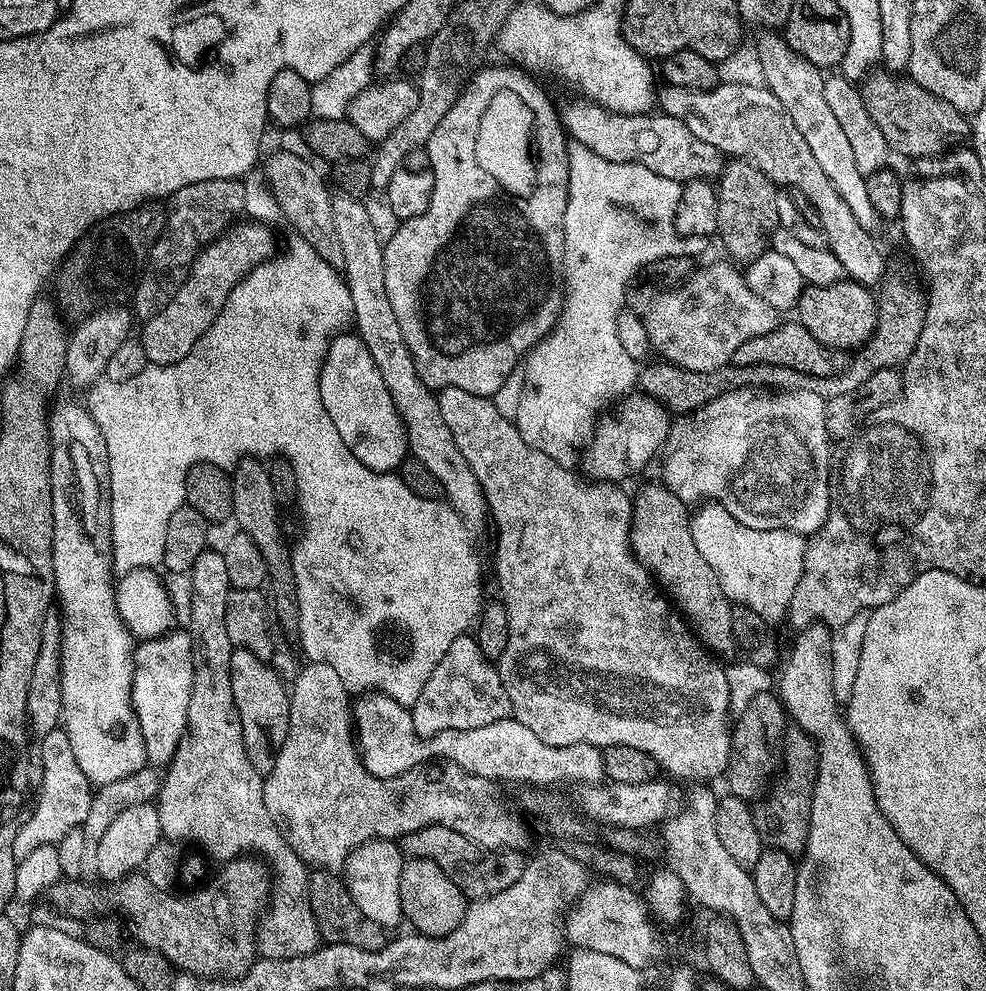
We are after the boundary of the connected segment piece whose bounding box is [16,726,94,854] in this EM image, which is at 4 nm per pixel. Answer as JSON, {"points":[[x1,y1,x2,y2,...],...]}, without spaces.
{"points":[[63,727,47,729,40,740,40,797,36,800,36,809,28,816,24,828,28,831,28,840,22,834,16,836,16,848,23,854,31,854,42,846,58,845,71,831,79,829,86,818,86,810,90,810,90,802,94,795,94,785,82,774,78,766,78,758,74,758,74,749,70,746,70,738,64,733]]}

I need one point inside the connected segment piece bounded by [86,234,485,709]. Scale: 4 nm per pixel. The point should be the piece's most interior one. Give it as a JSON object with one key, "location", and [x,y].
{"location":[384,581]}

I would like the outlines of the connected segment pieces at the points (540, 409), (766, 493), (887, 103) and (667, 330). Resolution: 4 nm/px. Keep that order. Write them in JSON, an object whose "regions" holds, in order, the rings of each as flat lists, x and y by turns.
{"regions":[[[575,142,568,145,568,197,566,198,566,218,564,219,564,287,566,289,562,303,564,303,564,313,560,316,560,321,555,321,554,327,549,331,552,340,547,336,540,342,544,348,539,348,536,344,527,357,532,364,525,359,522,367,524,369,524,379,528,381,528,392,524,394,524,404,518,406,518,418,515,420,515,425,519,431,524,428,522,436,528,436,528,440,532,440,532,445,540,444,542,454,552,452,550,458,554,458,554,462,558,462,562,466,575,469,576,463,581,463,582,455,588,450,594,439,598,429,598,416,600,412,606,409,611,402,617,403,620,399,627,397,637,385,639,381,639,367,637,361,632,360,629,354,626,354,622,348,622,344,618,338,619,318,621,312,626,308,626,293,628,285,656,260,662,260,672,253,677,251,676,243,682,240,679,232,676,231,676,211,678,210,678,198,680,197,681,181,671,180,670,178,662,178,658,174,654,174,654,170,646,170,646,166,641,164,615,164,606,158,602,158,598,154,594,154,586,146]],[[739,388,734,392,724,392,723,395,711,400,708,404,703,404,701,408,696,409,679,417,680,420,671,425,668,430,668,440,662,449,662,460,664,456,664,476,662,482,678,498,686,502,715,502,721,504,742,526,750,526,754,530,790,530,797,532,805,538,811,537,812,533,817,532,826,522,828,517,828,507,832,501,832,485,830,483,830,468,828,472,828,463,832,460,833,437,828,430,826,422,826,410,824,409,826,401,824,397,809,392,780,392,771,393,767,390,753,390,751,388]],[[887,71,869,75,862,84,862,95,874,126,882,130,889,149,900,156,943,156,945,152,965,143,970,132,970,120,950,102,942,102,930,90,918,86,910,78,896,79]],[[735,263,708,264,704,269,693,271,691,277,683,284,660,293,643,317,646,330,649,332,651,347,660,351,669,365,685,368,691,372,713,372,719,368,727,368,732,364,732,355,742,342,750,342,750,338,758,338,762,334,770,334,782,323,781,313,776,311,770,302,762,302,754,290,744,280,744,272]]]}

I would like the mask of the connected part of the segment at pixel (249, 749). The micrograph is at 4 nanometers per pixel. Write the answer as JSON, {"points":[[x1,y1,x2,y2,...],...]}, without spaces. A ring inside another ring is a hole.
{"points":[[233,647,230,654,230,690,234,694,234,706,238,710,238,718,242,722,242,742,246,746,246,758,250,758,250,766,261,774,274,770,274,762,278,758,278,750,282,750,282,742,286,742,286,730,290,730,290,695,289,685,272,669,269,661,250,654,250,650]]}

